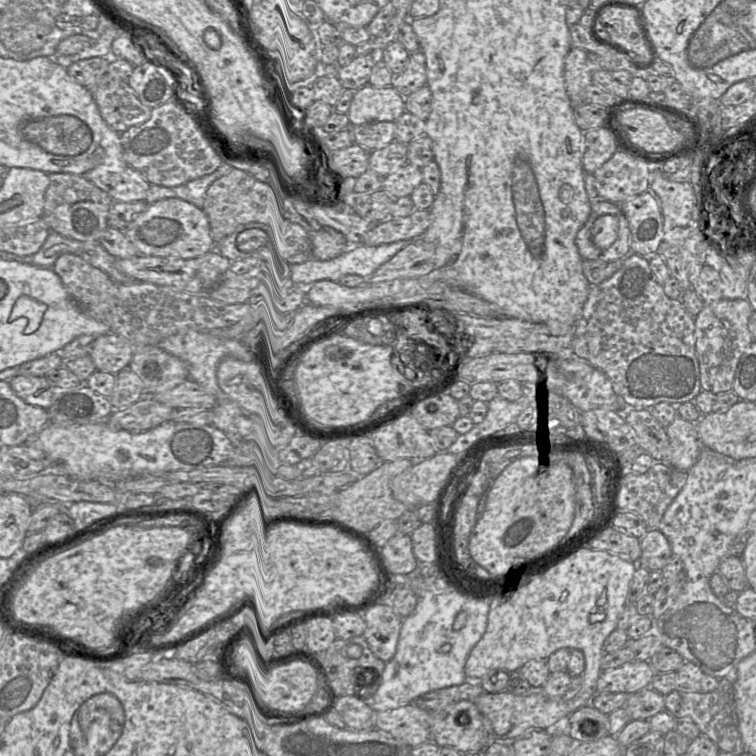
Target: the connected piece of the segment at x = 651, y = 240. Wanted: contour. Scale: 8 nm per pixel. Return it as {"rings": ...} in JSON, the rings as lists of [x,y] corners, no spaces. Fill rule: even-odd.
{"rings":[[[646,191],[618,205],[630,230],[631,252],[650,257],[664,236],[664,219],[655,195]]]}

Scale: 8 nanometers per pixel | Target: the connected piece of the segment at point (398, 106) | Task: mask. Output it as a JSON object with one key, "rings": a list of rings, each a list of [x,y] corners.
{"rings":[[[366,85],[355,91],[351,105],[346,113],[351,126],[372,122],[395,122],[405,112],[405,97],[392,86],[376,88]]]}

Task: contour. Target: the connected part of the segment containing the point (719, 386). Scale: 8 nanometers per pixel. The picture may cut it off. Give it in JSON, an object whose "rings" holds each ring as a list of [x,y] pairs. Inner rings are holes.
{"rings":[[[721,299],[711,302],[695,317],[695,350],[702,390],[715,394],[732,391],[735,370],[741,355],[754,341],[748,328],[754,312],[747,299]]]}

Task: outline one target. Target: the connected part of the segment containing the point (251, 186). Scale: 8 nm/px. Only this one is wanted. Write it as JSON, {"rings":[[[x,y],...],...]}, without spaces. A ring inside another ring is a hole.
{"rings":[[[233,168],[228,174],[215,180],[207,189],[202,209],[207,214],[215,245],[232,234],[239,226],[261,223],[271,235],[278,254],[290,265],[302,263],[311,257],[309,233],[301,225],[287,220],[281,210],[282,189],[257,180],[249,173]]]}

